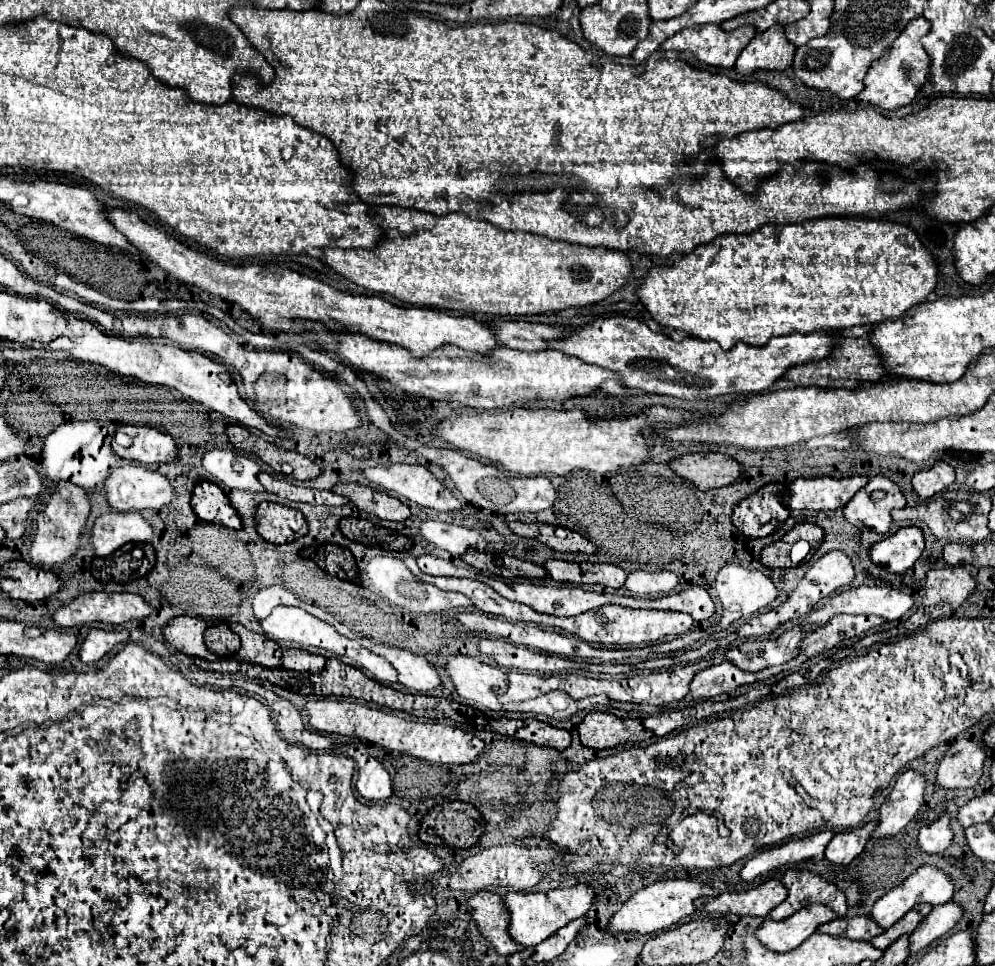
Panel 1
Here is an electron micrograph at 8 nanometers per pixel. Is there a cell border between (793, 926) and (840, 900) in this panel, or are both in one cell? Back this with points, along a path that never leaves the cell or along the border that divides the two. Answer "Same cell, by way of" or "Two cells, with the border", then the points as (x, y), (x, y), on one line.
Two cells, with the border (768, 917), (775, 920), (787, 919), (800, 909), (812, 905), (812, 903), (821, 903), (831, 907), (838, 914), (838, 918)

